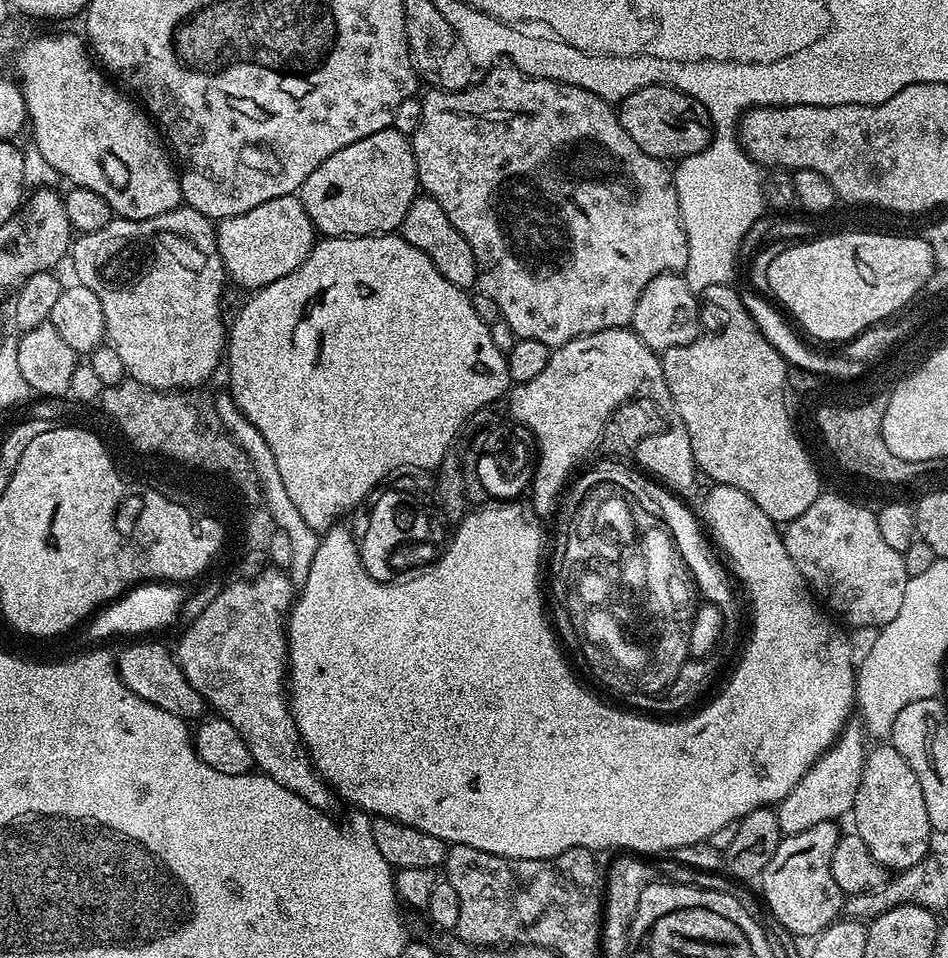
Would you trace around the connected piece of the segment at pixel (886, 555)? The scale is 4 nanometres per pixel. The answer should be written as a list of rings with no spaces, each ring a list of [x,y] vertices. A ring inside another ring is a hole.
[[[824,490],[805,512],[798,514],[798,518],[783,525],[782,535],[786,554],[790,554],[794,566],[798,566],[809,589],[829,609],[832,607],[848,626],[874,626],[881,629],[898,618],[898,609],[902,606],[902,597],[906,595],[909,575],[903,552],[894,550],[882,539],[875,511],[863,508],[837,492]]]

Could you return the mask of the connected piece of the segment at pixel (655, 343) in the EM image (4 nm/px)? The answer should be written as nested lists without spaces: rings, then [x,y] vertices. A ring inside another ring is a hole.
[[[663,272],[658,278],[654,278],[646,286],[638,298],[638,306],[634,306],[634,318],[630,325],[633,332],[646,342],[646,346],[657,354],[662,354],[671,348],[686,346],[700,337],[700,305],[697,293],[693,292],[692,287],[684,281],[683,275],[674,272]]]

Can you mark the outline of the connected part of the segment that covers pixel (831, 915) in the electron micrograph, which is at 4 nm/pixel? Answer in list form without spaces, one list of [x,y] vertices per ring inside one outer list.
[[[831,820],[818,822],[818,826],[810,826],[810,830],[802,830],[793,836],[784,836],[780,841],[774,856],[770,858],[765,866],[765,870],[758,877],[758,884],[764,891],[762,894],[763,903],[768,903],[768,908],[772,911],[772,916],[788,932],[793,932],[796,936],[809,936],[815,938],[824,929],[829,928],[832,923],[844,912],[844,901],[846,899],[844,891],[834,882],[834,870],[830,870],[830,862],[834,858],[834,846],[838,846],[842,835],[841,829],[836,829],[837,825]]]

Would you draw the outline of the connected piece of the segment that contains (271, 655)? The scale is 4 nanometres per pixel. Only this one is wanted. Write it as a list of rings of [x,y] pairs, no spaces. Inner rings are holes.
[[[284,570],[280,574],[277,574],[277,572],[268,572],[267,575],[261,576],[260,580],[256,580],[255,584],[252,585],[239,584],[236,585],[235,588],[229,588],[228,592],[225,592],[223,595],[219,595],[218,598],[214,599],[214,602],[211,602],[210,606],[208,606],[206,610],[202,612],[202,614],[199,614],[199,616],[196,618],[195,621],[189,623],[187,627],[184,628],[186,629],[184,632],[184,637],[181,638],[180,645],[178,645],[177,648],[174,648],[174,655],[178,663],[180,663],[180,668],[182,669],[182,671],[184,671],[184,677],[186,678],[186,682],[190,682],[190,686],[194,686],[194,690],[198,690],[198,694],[202,697],[204,701],[206,701],[210,705],[211,711],[213,708],[214,711],[212,712],[215,713],[217,717],[230,723],[234,728],[234,730],[236,730],[238,734],[241,735],[243,742],[246,742],[246,746],[250,750],[250,754],[253,755],[253,762],[255,764],[255,767],[259,769],[259,771],[263,773],[263,775],[269,776],[271,780],[273,780],[274,782],[278,782],[278,786],[286,786],[286,790],[290,790],[294,794],[298,794],[306,802],[310,802],[310,806],[314,806],[315,808],[321,810],[328,810],[331,809],[330,806],[332,804],[332,800],[334,801],[334,793],[332,789],[329,788],[328,783],[325,780],[323,780],[323,778],[321,778],[319,772],[317,772],[316,770],[316,767],[312,765],[312,760],[311,758],[309,758],[303,743],[301,743],[300,732],[298,731],[298,729],[296,729],[296,720],[294,717],[292,717],[290,700],[289,697],[286,695],[286,665],[288,662],[288,634],[286,631],[286,617],[289,615],[293,603],[294,603],[294,585],[291,576],[289,576],[287,571]]]

